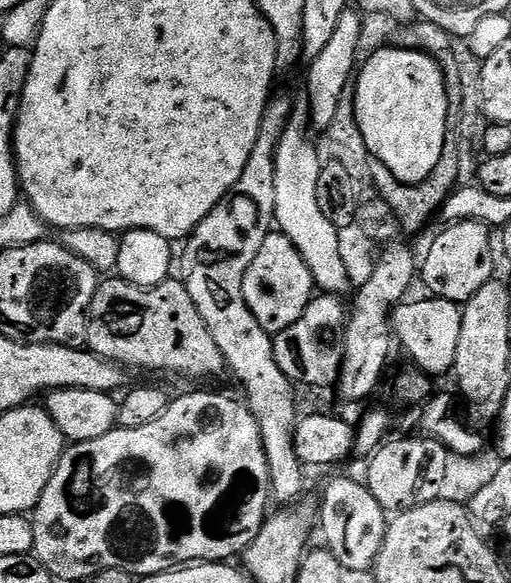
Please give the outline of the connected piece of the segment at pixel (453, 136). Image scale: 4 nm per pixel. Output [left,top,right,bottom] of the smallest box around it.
[370,20,468,233]

